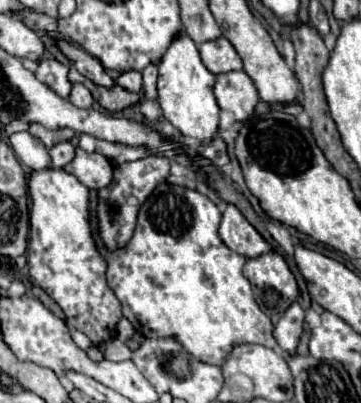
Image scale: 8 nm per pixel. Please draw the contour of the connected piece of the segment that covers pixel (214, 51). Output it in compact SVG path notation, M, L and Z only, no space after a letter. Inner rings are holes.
M225 37L201 43L199 53L201 53L205 67L215 75L227 73L227 71L233 71L233 69L243 69L241 57L237 55L233 45Z

